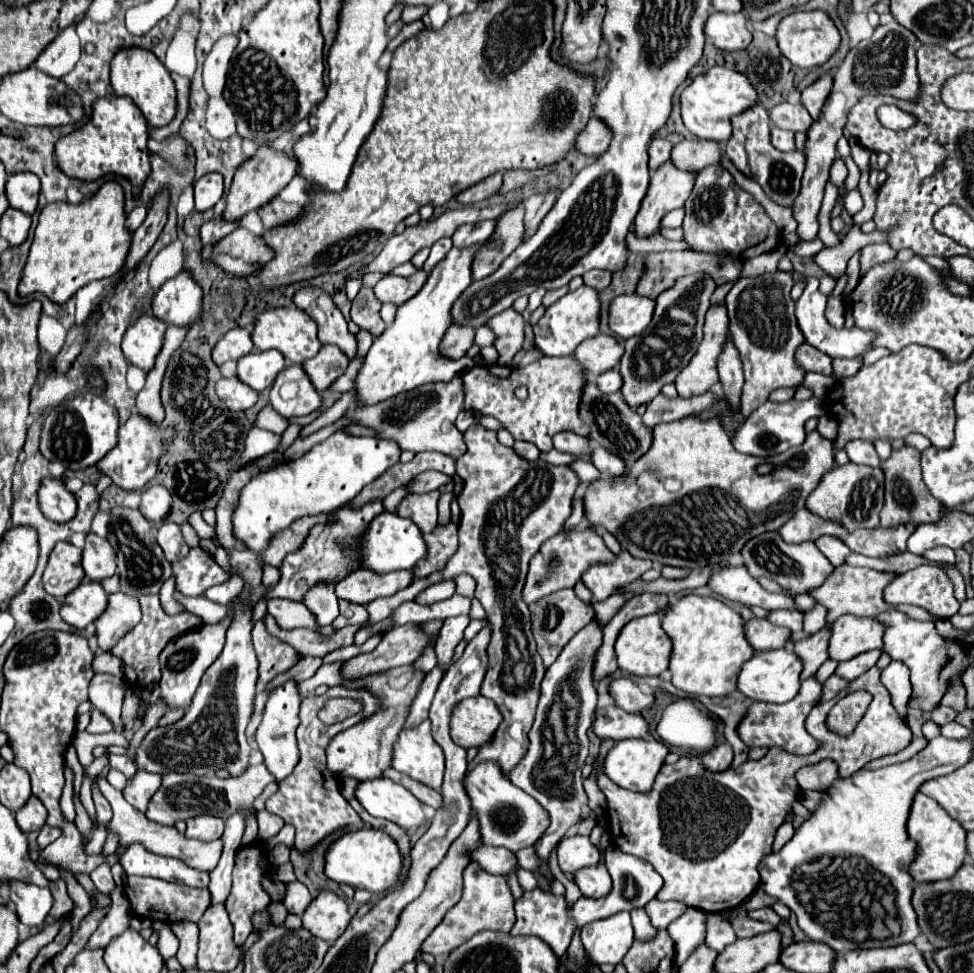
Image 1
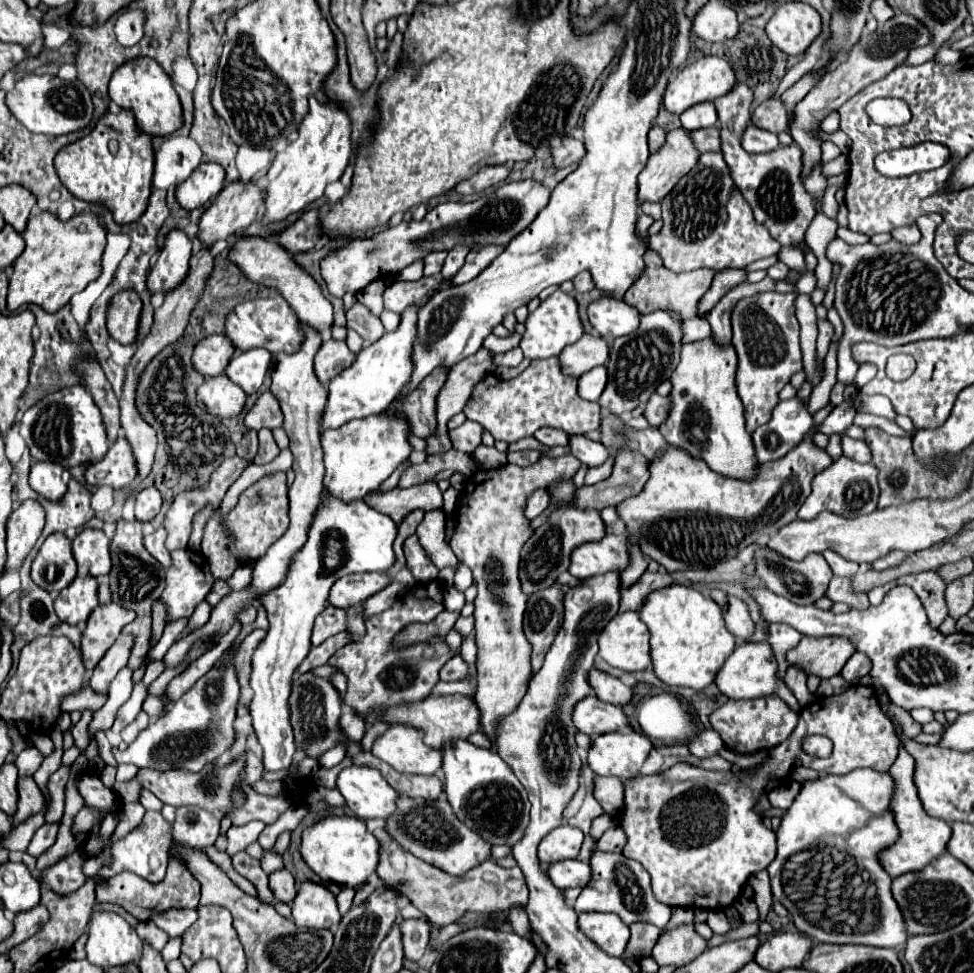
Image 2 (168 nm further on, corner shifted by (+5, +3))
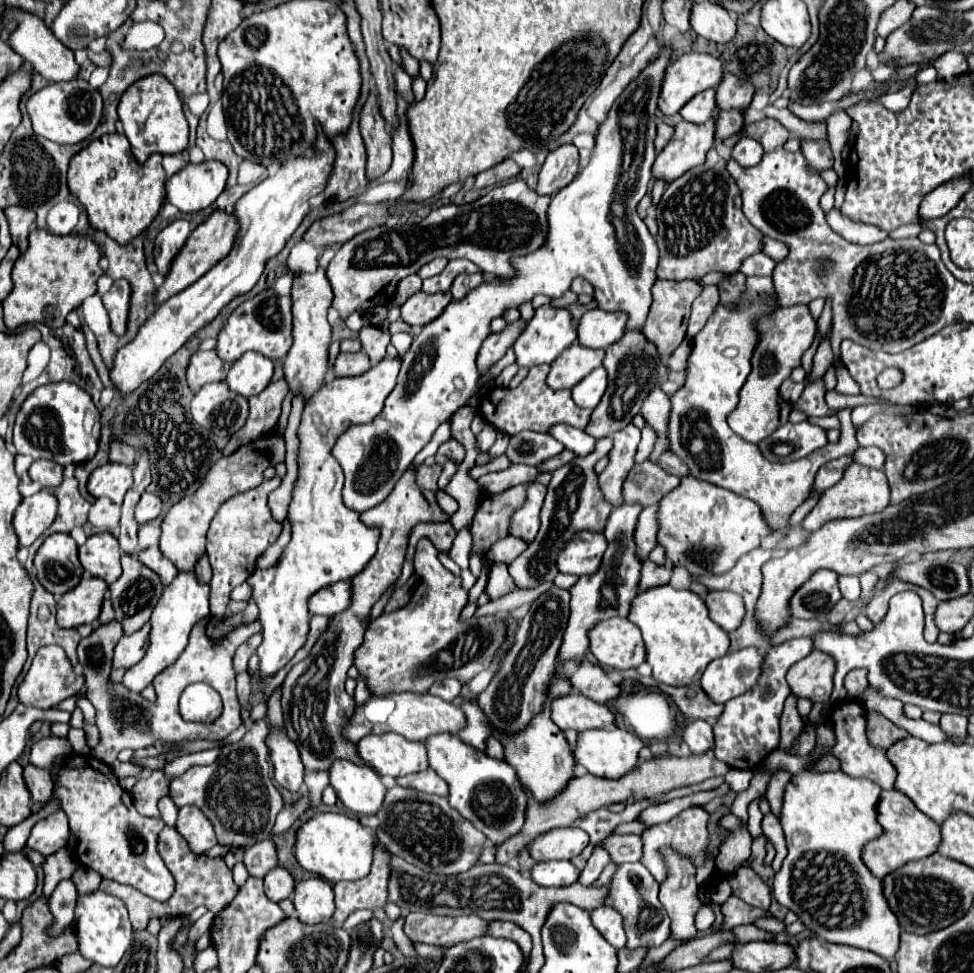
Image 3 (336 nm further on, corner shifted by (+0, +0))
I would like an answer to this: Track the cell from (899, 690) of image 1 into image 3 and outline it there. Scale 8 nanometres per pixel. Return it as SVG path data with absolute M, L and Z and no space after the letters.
M883 790L877 804L877 820L883 828L883 834L865 846L861 856L873 876L883 878L909 860L919 860L937 852L937 846L941 842L939 824L935 824L929 816L917 810L917 806L905 794L897 790Z

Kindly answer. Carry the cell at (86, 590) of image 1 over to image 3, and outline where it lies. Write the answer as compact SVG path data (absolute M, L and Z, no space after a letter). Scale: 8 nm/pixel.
M83 576L81 582L65 592L57 602L57 624L61 628L77 628L91 624L101 612L101 602L107 592L107 584L101 578Z

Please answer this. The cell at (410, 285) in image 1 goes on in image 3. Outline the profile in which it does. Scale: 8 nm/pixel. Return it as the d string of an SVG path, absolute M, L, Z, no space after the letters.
M417 292L413 294L403 306L401 306L401 318L409 326L425 326L427 322L433 322L433 318L441 316L441 310L451 302L449 292L437 292L437 294L425 294Z

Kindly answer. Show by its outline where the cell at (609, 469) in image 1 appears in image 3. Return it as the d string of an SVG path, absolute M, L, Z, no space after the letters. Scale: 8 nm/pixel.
M557 424L557 426L553 426L553 430L551 430L549 434L551 434L553 438L561 440L563 446L565 446L567 450L575 452L577 456L587 456L587 454L591 454L593 448L595 448L595 440L593 440L589 434L585 434L583 430L577 430L577 428L573 428L573 426Z

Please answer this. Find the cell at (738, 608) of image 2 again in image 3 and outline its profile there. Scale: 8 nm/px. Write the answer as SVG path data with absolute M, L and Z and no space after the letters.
M709 590L705 596L705 604L711 614L711 620L717 626L721 626L725 632L733 632L735 628L739 628L743 616L745 616L743 600L735 592Z

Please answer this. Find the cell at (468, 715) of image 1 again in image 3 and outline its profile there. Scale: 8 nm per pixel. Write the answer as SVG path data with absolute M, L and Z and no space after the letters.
M391 692L387 696L371 696L365 700L365 704L355 706L353 716L345 724L343 738L351 744L359 742L367 734L385 734L385 732L397 732L403 734L409 740L423 742L425 738L441 732L455 734L465 726L465 714L457 704L445 702L431 694L415 694L415 692Z

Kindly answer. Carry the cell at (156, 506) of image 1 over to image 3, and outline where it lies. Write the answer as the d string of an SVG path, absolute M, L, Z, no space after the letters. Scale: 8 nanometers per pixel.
M143 492L141 500L139 500L137 508L135 508L135 520L139 524L145 524L145 522L155 520L159 514L161 514L161 500L155 494Z

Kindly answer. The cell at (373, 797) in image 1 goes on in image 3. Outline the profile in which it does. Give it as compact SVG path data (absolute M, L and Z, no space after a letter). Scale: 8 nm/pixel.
M337 760L329 766L329 784L333 786L337 798L343 802L343 806L359 816L377 814L377 810L383 804L385 792L387 792L387 786L383 784L383 780L377 774L373 774L373 770L369 766L359 766L351 760Z

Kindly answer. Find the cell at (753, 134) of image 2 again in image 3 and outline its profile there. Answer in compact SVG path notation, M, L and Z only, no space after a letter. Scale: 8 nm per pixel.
M741 138L731 150L731 158L745 168L755 166L761 160L761 156L763 156L763 146L751 138Z

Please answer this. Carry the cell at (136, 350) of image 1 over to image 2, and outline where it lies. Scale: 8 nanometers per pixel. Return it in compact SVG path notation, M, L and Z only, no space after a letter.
M122 291L114 297L108 313L108 331L122 345L134 345L138 339L142 301L136 291Z

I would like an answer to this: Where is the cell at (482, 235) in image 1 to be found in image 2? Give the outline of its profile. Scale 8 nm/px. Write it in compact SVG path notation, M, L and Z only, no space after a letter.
M460 243L460 247L454 247L452 251L448 251L448 257L446 257L444 267L442 267L444 279L452 279L458 273L458 269L464 265L466 253L468 253L468 247L464 247L464 243Z

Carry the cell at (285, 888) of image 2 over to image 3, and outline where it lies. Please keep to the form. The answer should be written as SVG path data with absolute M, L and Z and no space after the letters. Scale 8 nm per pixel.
M281 866L269 870L269 874L263 878L263 882L265 882L265 894L273 902L279 902L279 900L291 896L293 888L295 888L293 876L285 868L281 868Z

